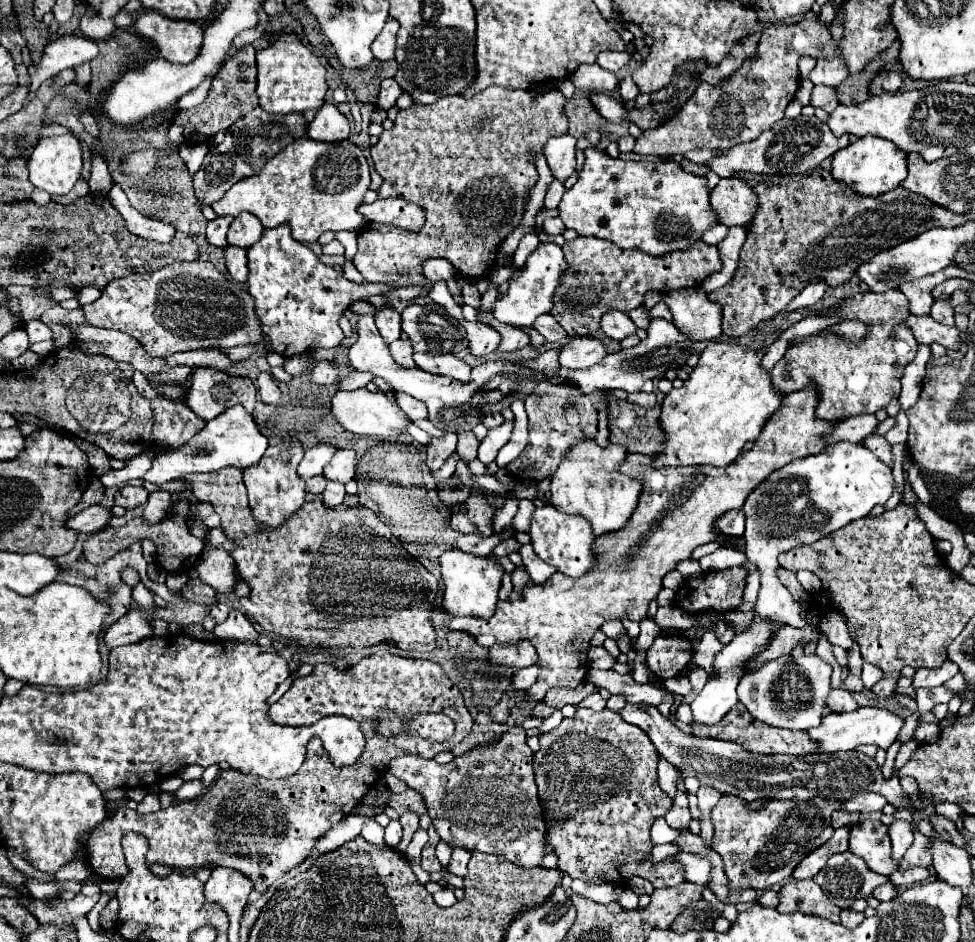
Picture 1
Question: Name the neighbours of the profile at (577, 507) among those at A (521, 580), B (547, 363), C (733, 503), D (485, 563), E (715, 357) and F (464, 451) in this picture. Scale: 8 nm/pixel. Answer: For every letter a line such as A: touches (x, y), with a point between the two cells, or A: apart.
A: apart
B: touches (575, 442)
C: touches (638, 498)
D: apart
E: apart
F: apart

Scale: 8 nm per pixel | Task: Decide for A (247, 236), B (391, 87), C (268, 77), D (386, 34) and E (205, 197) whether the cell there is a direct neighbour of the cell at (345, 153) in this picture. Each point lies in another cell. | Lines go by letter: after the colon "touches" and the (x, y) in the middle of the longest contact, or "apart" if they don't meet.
A: touches (254, 215)
B: apart
C: apart
D: apart
E: touches (261, 169)

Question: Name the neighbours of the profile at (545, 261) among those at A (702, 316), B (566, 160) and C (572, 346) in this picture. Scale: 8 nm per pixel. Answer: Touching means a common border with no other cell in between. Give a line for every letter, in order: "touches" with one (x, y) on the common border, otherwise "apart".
A: apart
B: apart
C: apart

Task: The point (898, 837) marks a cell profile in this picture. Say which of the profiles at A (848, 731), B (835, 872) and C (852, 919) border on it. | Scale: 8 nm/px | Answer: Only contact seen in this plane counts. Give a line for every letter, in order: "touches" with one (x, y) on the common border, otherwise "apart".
A: apart
B: apart
C: apart

